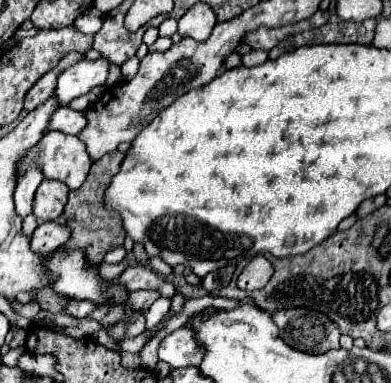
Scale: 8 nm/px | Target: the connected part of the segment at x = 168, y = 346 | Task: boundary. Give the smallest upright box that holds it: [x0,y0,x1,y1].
[159,329,205,367]

